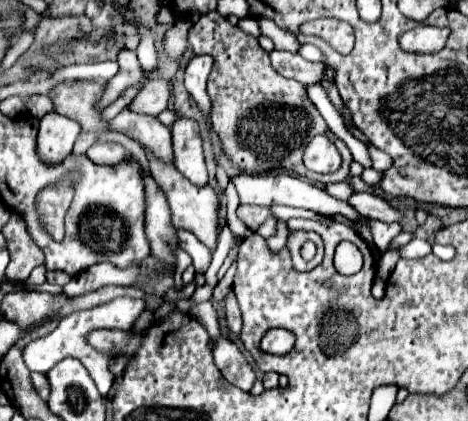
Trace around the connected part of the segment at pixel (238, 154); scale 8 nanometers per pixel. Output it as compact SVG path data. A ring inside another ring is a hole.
M218 12L200 16L188 34L190 48L196 54L214 56L214 68L208 78L208 94L212 98L212 128L220 138L220 144L234 166L252 174L264 170L264 148L276 152L274 168L284 168L294 174L314 178L320 182L342 182L348 178L352 154L348 146L332 134L316 106L308 100L300 82L280 76L272 66L268 54L260 48L258 40L238 26L232 26ZM312 136L328 136L342 154L342 168L336 174L314 174L302 164L302 152Z

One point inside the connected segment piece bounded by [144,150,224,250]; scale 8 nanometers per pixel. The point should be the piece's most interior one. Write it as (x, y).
(197, 209)

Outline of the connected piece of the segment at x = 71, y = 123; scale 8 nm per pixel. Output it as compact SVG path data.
M48 112L40 120L38 152L46 162L58 164L64 160L66 154L72 152L72 146L78 136L80 124L76 120L70 120L58 112Z

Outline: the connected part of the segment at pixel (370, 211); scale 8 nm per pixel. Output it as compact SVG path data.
M356 192L348 204L352 208L356 208L362 216L372 218L372 220L380 220L380 222L402 222L404 214L396 208L392 208L382 196L374 196L374 194L364 194L364 192Z

